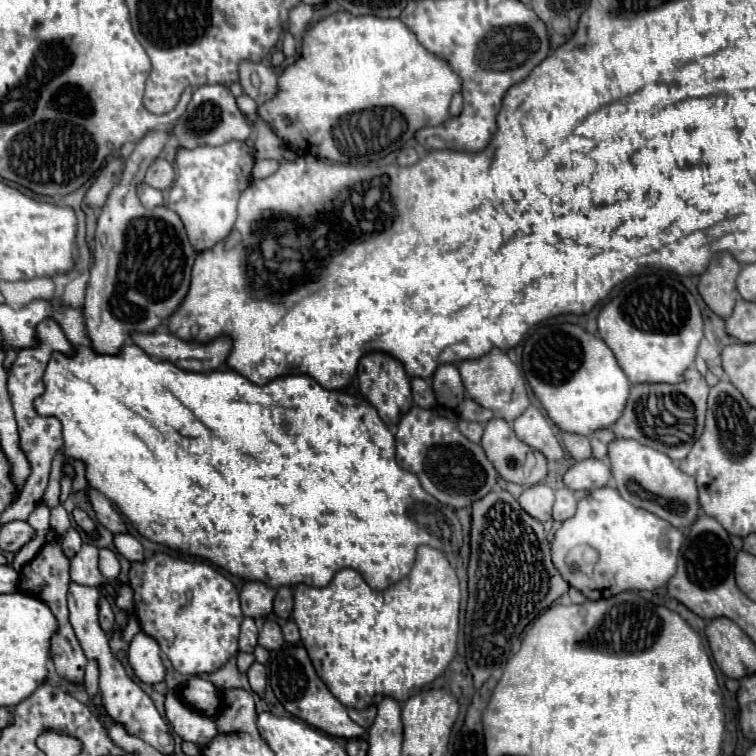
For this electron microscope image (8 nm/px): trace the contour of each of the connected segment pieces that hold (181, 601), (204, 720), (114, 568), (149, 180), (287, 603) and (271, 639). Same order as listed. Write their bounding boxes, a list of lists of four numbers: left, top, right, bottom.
[[128,553,244,673],[166,691,216,745],[100,549,120,583],[144,157,174,191],[274,587,292,619],[258,619,284,649]]

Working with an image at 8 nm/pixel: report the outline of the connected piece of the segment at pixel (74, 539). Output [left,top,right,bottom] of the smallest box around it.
[60,529,82,559]

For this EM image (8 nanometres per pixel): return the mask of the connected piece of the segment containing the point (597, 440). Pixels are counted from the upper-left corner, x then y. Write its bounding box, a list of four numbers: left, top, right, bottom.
[590,429,616,459]

